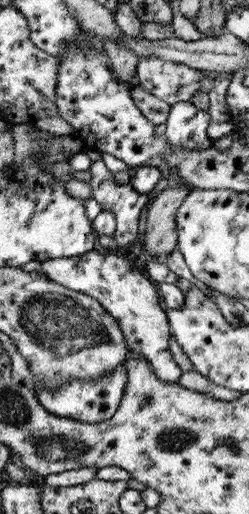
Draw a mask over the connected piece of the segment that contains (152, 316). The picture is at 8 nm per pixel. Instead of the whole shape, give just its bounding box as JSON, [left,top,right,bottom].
[39,249,181,384]

